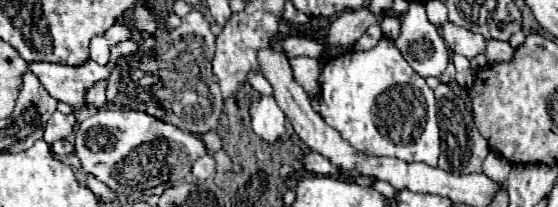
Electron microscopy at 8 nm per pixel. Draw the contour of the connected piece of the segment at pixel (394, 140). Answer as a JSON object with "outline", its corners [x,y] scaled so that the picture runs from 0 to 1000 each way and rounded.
{"outline":[[[683,184],[661,251],[625,251],[590,290],[572,377],[572,464],[557,502],[590,609],[597,609],[636,725],[654,734],[658,754],[701,754],[726,783],[762,783],[769,802],[783,802],[790,676],[780,454],[726,300],[697,184]]]}

